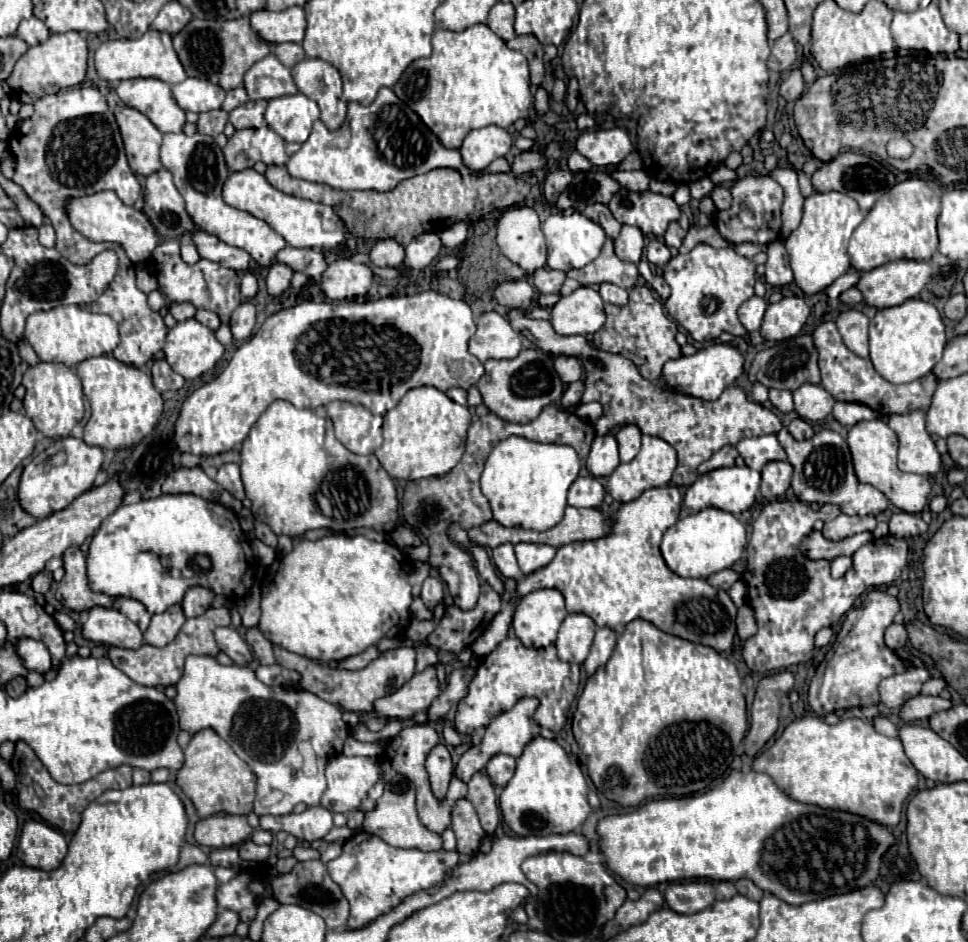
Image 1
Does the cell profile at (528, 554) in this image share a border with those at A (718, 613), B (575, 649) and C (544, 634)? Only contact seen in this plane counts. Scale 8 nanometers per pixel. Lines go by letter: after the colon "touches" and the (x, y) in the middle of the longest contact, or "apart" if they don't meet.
A: touches (543, 565)
B: apart
C: apart

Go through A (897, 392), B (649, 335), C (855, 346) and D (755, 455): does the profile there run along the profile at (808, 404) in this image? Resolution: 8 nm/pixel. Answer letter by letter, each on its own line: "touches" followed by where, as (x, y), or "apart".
A: touches (828, 392)
B: apart
C: apart
D: apart

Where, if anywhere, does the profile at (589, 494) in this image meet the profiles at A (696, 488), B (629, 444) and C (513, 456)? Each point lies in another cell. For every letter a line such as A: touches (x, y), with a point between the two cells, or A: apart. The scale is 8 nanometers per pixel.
A: apart
B: apart
C: touches (569, 487)

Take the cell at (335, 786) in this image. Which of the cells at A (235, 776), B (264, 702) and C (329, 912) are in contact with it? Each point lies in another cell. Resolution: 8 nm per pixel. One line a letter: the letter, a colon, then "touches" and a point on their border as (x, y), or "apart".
A: apart
B: touches (325, 777)
C: apart

